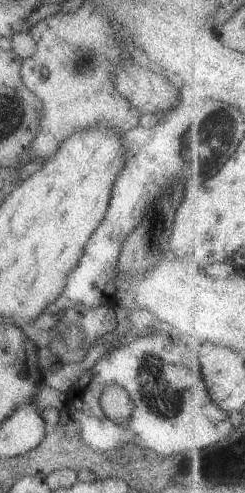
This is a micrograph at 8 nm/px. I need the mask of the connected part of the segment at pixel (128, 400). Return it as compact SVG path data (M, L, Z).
M113 383L103 388L99 405L105 416L113 423L123 427L130 424L134 404L131 395L122 386Z

